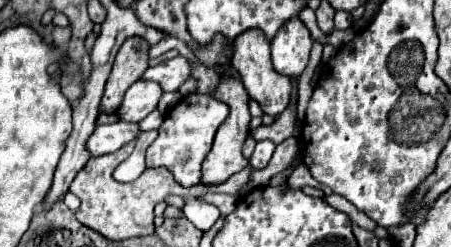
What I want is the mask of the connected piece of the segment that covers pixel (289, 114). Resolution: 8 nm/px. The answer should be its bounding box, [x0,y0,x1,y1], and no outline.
[251,106,301,144]

